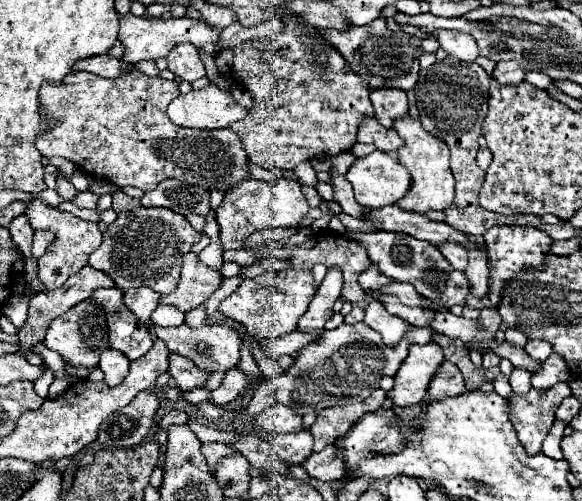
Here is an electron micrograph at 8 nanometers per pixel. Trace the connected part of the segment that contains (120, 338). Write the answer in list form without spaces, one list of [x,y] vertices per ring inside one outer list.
[[[118,287],[96,289],[90,295],[90,301],[98,303],[106,313],[110,347],[124,353],[128,361],[136,361],[152,347],[152,335],[148,333],[146,325],[140,323],[140,319],[136,319],[136,315],[132,315],[128,307],[124,307],[122,293],[124,291],[120,291]]]

